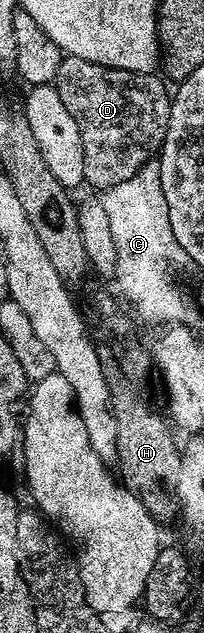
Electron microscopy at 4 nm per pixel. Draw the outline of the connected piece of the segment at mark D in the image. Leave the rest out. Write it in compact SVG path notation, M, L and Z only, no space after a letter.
M63 56L52 87L60 95L60 103L76 119L76 127L80 127L85 184L98 189L94 191L105 191L132 179L138 168L161 150L168 131L172 96L165 84L157 72L133 73Z

